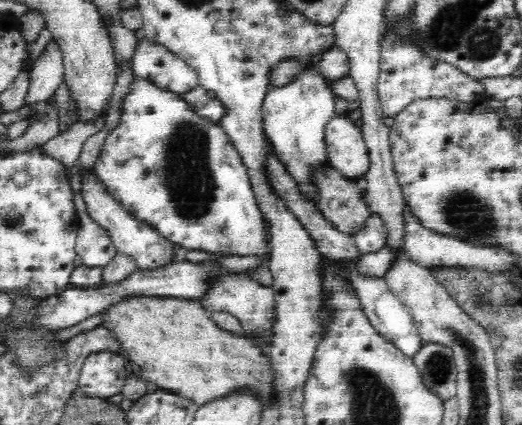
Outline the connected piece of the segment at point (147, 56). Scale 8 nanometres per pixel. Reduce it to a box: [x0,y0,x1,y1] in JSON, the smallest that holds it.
[130,37,199,95]

